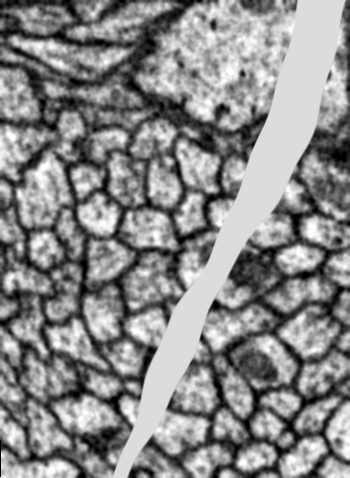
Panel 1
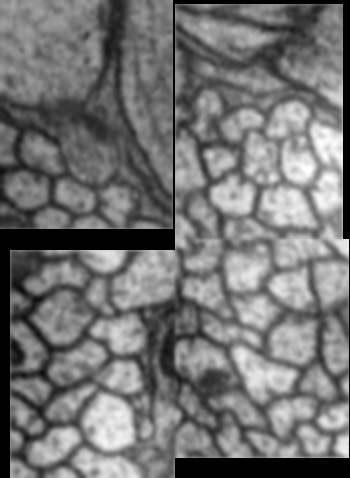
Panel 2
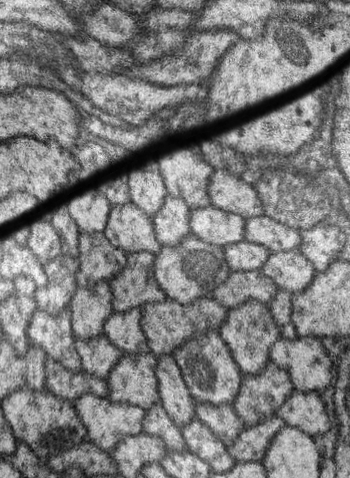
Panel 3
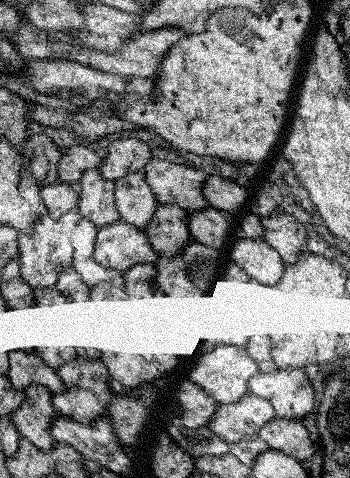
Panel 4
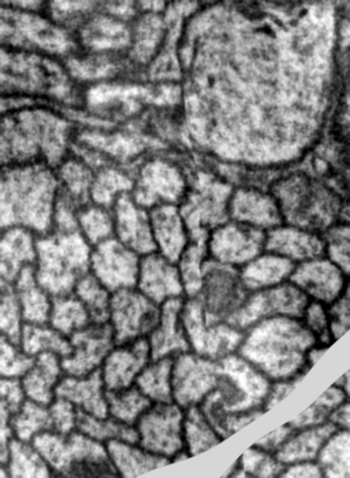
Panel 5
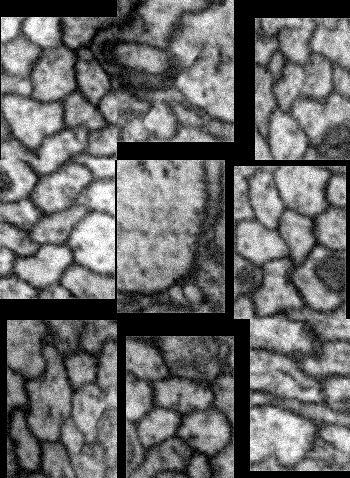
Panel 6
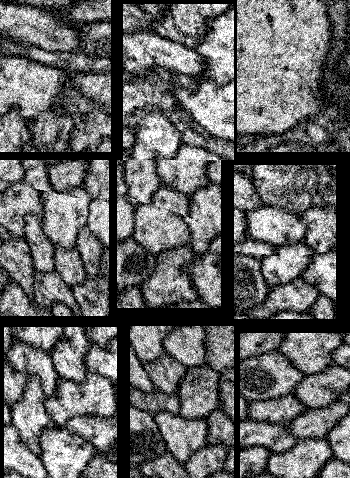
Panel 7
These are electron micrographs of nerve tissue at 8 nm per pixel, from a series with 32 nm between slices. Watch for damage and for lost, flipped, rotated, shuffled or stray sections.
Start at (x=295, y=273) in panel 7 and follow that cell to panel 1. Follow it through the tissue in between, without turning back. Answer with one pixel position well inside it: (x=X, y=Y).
(x=299, y=260)

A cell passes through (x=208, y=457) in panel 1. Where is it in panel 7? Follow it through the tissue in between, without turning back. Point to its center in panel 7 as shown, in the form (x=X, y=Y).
(x=201, y=466)

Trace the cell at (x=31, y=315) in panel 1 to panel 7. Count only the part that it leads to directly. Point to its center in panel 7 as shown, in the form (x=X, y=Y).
(x=68, y=357)

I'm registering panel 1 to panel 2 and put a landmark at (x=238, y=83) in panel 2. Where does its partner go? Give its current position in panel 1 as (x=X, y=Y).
(x=99, y=104)

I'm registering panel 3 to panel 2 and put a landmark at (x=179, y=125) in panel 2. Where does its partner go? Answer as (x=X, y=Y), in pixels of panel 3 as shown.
(x=67, y=171)

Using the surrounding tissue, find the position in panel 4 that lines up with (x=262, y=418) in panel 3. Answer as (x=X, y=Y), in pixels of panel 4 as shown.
(x=240, y=436)

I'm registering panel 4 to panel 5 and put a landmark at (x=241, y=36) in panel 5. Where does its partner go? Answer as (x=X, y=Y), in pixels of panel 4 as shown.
(x=231, y=60)

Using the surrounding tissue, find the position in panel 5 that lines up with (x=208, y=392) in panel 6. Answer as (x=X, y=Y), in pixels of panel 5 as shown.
(x=324, y=241)

